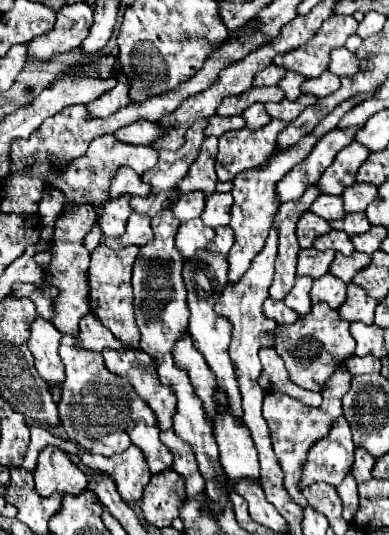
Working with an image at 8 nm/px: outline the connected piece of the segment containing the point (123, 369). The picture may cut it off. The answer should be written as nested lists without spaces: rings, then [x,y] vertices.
[[[107,348],[101,354],[109,372],[127,378],[135,392],[149,404],[149,408],[159,420],[159,428],[169,430],[173,424],[171,418],[175,414],[177,400],[173,398],[173,390],[167,390],[167,386],[161,386],[157,382],[157,370],[153,366],[153,360],[141,350],[117,352]]]

